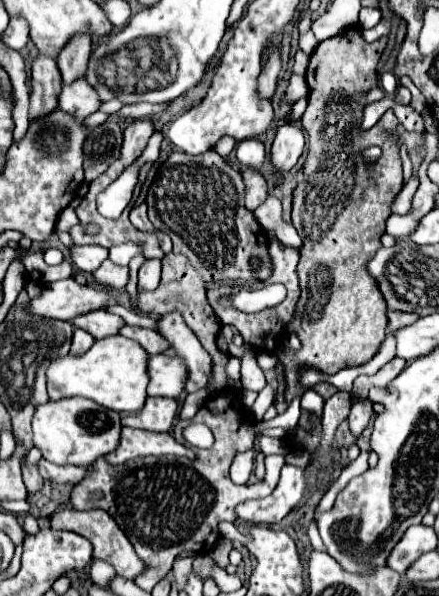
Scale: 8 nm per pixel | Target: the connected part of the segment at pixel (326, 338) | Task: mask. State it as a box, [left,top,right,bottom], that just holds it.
[278,25,402,403]

